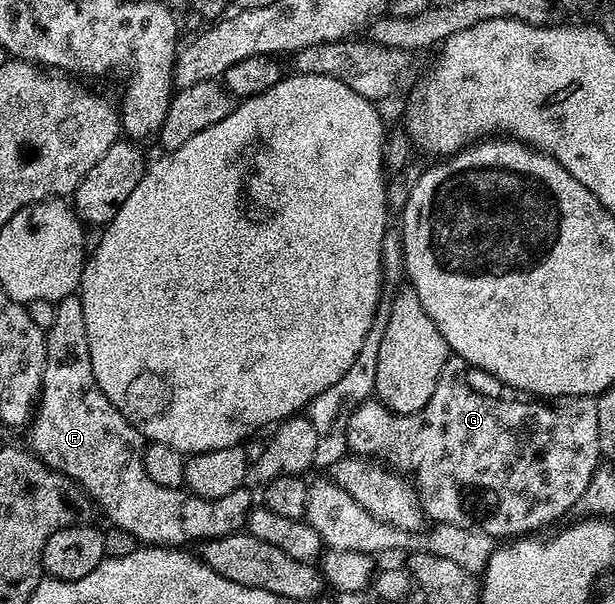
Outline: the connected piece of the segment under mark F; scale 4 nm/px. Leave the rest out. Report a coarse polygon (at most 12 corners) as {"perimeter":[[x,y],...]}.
{"perimeter":[[78,293],[57,304],[29,449],[139,544],[244,529],[247,488],[159,487],[101,392]]}

